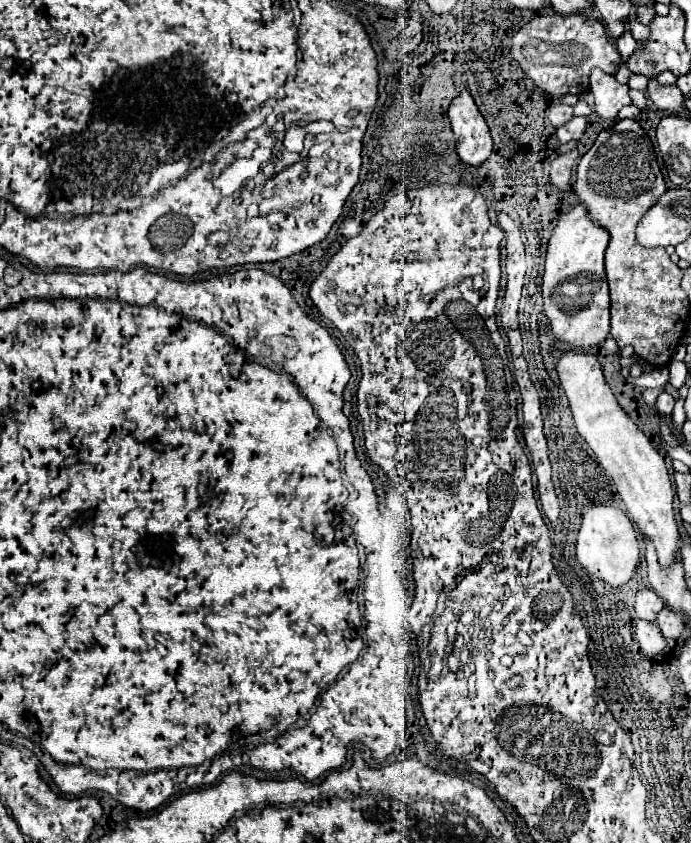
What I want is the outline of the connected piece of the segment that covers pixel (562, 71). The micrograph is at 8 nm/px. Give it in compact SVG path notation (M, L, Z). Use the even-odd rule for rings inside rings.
M585 15L534 17L512 37L510 55L534 81L534 85L542 89L548 97L586 93L590 87L590 71L594 67L600 67L604 73L614 75L622 65L622 55L606 39L602 22Z

